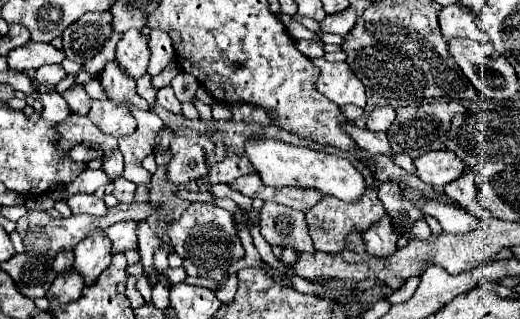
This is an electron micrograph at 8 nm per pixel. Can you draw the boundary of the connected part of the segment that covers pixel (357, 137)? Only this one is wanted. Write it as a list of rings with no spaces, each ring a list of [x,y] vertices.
[[[352,123],[344,125],[344,129],[348,129],[348,133],[352,133],[352,139],[358,143],[358,147],[364,147],[368,153],[372,155],[386,155],[386,157],[394,157],[394,151],[386,139],[386,133],[372,133],[366,129],[360,129]]]

